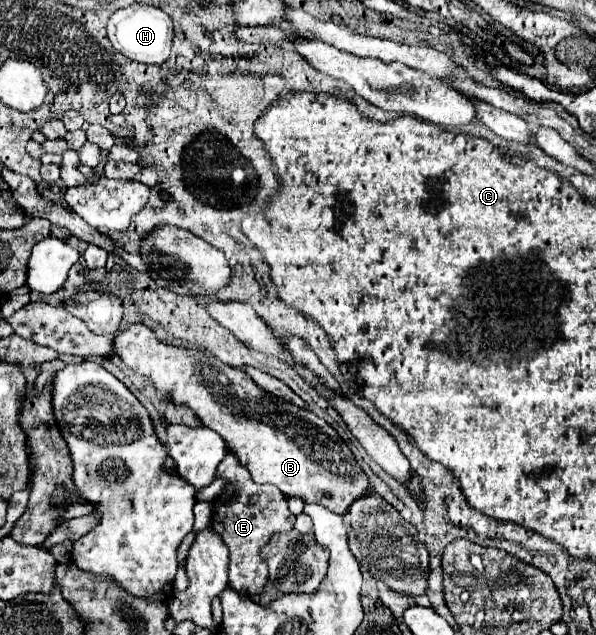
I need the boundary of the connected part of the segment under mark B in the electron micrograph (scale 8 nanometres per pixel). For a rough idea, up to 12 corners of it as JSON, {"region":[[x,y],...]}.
{"region":[[132,322],[112,350],[256,484],[344,514],[372,492],[326,420]]}

